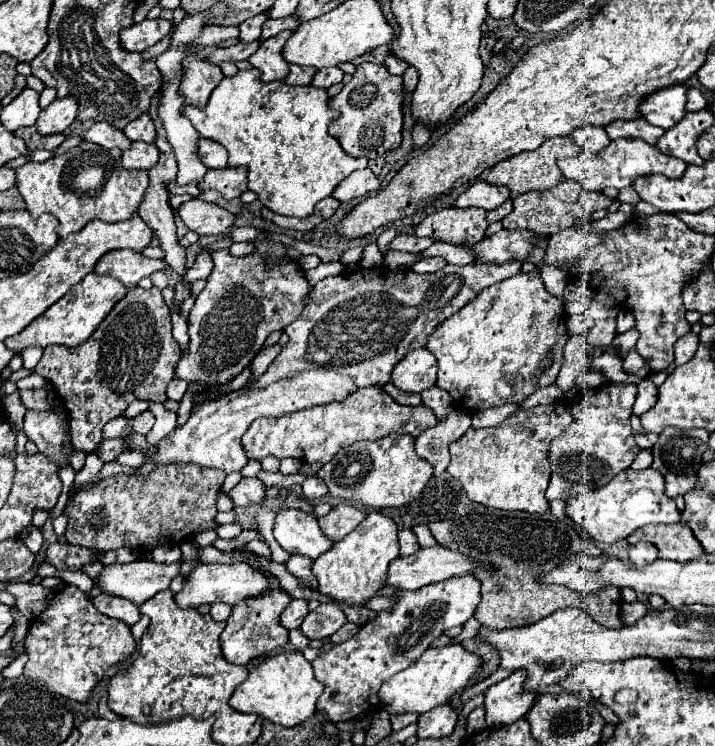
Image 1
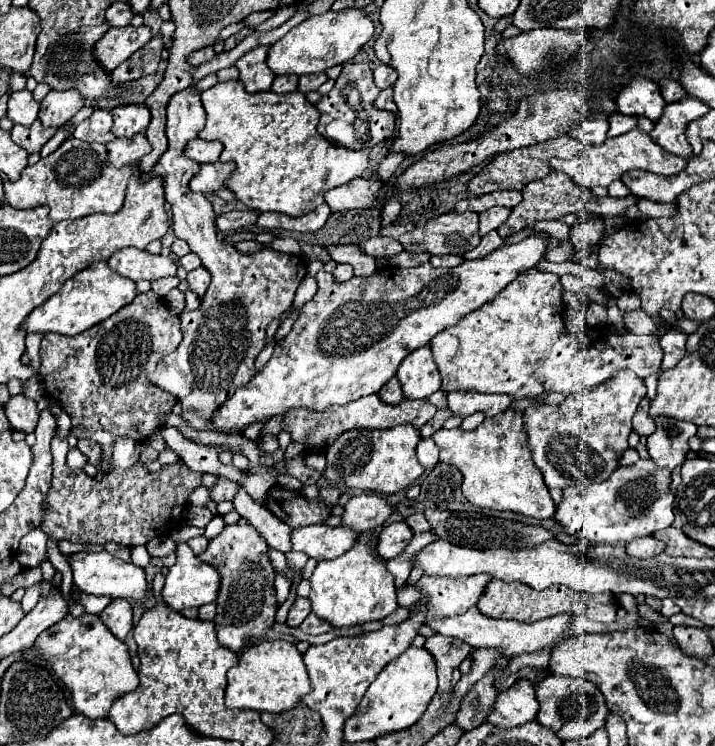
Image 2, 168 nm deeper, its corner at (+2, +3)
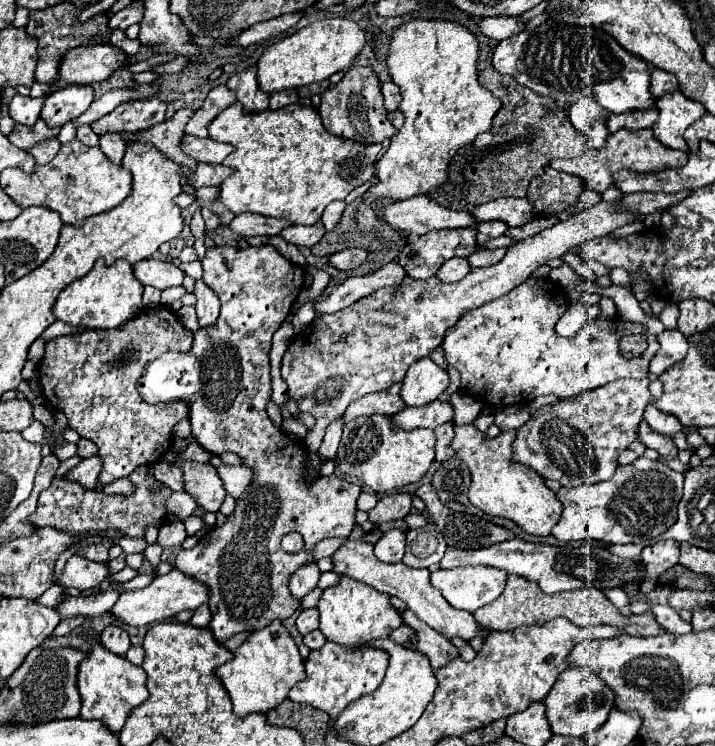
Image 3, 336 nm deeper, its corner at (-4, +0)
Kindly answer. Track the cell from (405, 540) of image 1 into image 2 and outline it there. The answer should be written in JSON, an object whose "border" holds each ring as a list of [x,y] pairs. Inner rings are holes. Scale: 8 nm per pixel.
{"border":[[[400,521],[400,523],[392,523],[388,527],[382,529],[380,533],[380,543],[378,543],[378,553],[384,559],[394,559],[398,555],[404,553],[404,549],[408,547],[412,539],[412,529]]]}

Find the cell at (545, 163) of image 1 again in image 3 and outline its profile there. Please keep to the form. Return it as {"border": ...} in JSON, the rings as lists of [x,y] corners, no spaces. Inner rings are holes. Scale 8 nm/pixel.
{"border":[[[492,64],[480,70],[478,80],[494,96],[502,100],[502,108],[492,120],[491,129],[477,136],[471,147],[478,153],[481,149],[493,149],[495,139],[504,139],[503,135],[516,135],[513,142],[506,145],[502,152],[489,153],[478,162],[472,162],[464,168],[464,198],[470,206],[480,206],[502,196],[526,198],[528,184],[534,176],[544,174],[544,166],[552,158],[576,158],[586,150],[584,136],[570,124],[566,108],[560,108],[554,98],[536,96],[526,86],[516,84],[514,78],[498,74]],[[516,140],[516,143],[515,143]]]}

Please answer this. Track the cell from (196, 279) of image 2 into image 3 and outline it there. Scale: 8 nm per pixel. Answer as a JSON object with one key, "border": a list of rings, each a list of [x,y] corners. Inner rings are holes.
{"border":[[[196,280],[194,294],[198,298],[196,314],[198,314],[200,328],[208,328],[208,326],[216,324],[218,310],[220,310],[220,302],[216,302],[216,294],[212,294],[212,290],[208,290],[208,286],[202,284],[202,280]]]}

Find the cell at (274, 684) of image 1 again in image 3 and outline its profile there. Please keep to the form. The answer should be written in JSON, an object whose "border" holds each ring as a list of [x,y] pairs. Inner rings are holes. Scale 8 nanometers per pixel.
{"border":[[[274,620],[266,628],[252,632],[238,648],[234,648],[232,660],[216,668],[214,674],[228,690],[228,696],[234,704],[234,714],[246,716],[254,712],[268,712],[286,700],[288,690],[304,678],[304,660],[298,654],[288,630],[280,620]]]}

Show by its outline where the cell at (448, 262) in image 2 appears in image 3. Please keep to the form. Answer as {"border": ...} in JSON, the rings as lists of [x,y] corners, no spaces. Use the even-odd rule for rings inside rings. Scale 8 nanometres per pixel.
{"border":[[[452,258],[452,260],[444,262],[444,266],[436,272],[436,278],[450,284],[450,282],[462,280],[468,272],[470,272],[470,264],[466,258]]]}

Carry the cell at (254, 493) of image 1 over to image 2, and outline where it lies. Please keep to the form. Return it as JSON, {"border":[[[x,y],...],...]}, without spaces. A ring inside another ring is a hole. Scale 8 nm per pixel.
{"border":[[[218,479],[218,483],[212,489],[212,499],[216,503],[220,503],[220,501],[232,501],[234,495],[238,493],[238,489],[240,489],[238,483],[228,481],[228,479]]]}

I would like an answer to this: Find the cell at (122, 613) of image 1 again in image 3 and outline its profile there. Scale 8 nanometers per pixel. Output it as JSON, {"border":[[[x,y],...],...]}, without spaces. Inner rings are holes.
{"border":[[[108,626],[102,636],[102,646],[106,650],[110,650],[112,654],[120,654],[120,656],[126,656],[126,650],[130,648],[130,638],[128,634],[120,628],[120,626]]]}

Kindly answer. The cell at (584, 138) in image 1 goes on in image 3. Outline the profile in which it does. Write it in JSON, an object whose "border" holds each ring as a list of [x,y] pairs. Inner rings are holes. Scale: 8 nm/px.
{"border":[[[580,98],[574,102],[568,110],[572,126],[586,138],[588,148],[600,148],[608,138],[606,118],[610,112],[606,112],[594,98]]]}

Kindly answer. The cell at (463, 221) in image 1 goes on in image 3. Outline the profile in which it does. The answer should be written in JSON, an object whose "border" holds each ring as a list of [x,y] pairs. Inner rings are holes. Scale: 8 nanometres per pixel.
{"border":[[[456,228],[456,230],[434,230],[424,236],[410,240],[398,254],[398,264],[406,270],[410,278],[430,278],[438,272],[438,268],[456,256],[468,258],[476,246],[476,228]]]}

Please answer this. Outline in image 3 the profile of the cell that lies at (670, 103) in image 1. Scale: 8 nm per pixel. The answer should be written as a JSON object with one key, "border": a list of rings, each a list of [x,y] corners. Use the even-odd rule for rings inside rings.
{"border":[[[544,22],[534,30],[524,30],[502,40],[494,50],[492,64],[500,74],[512,76],[536,94],[556,98],[560,106],[570,106],[590,94],[602,108],[614,114],[656,106],[650,92],[650,66],[626,52],[600,28]]]}

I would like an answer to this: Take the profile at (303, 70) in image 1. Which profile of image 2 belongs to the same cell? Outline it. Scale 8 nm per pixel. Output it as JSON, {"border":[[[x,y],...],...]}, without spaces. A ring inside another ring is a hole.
{"border":[[[278,75],[272,83],[270,89],[274,89],[276,93],[290,93],[298,89],[298,75]]]}

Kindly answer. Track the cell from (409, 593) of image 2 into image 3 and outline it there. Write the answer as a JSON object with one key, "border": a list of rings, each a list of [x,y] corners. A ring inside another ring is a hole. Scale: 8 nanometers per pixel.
{"border":[[[356,525],[352,534],[348,536],[348,542],[332,556],[334,558],[334,572],[338,574],[346,574],[358,582],[364,582],[372,588],[376,588],[378,592],[384,592],[388,596],[396,596],[400,600],[404,600],[408,604],[408,608],[428,626],[432,626],[436,632],[444,634],[444,636],[460,636],[464,640],[470,640],[476,636],[478,630],[478,622],[470,612],[464,610],[456,610],[452,606],[448,606],[448,602],[444,602],[442,594],[428,582],[430,572],[426,568],[410,568],[402,562],[398,564],[384,564],[380,562],[374,552],[372,546],[368,546],[366,542],[360,542],[360,534],[364,534],[360,525]]]}

